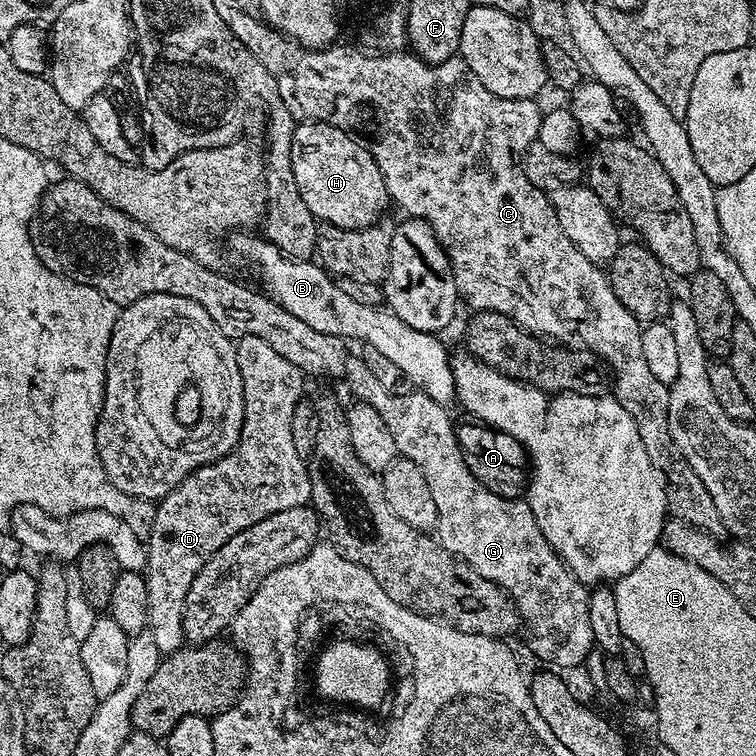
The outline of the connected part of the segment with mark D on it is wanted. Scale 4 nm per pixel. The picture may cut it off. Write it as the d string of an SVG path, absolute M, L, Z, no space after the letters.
M244 336L235 341L238 374L242 374L242 394L244 395L244 421L238 442L221 460L214 464L204 464L189 472L187 478L170 494L156 504L156 513L152 529L146 537L148 550L148 625L154 634L154 642L161 654L177 652L185 643L182 630L182 614L186 594L190 590L190 582L206 566L206 562L234 534L246 530L246 526L254 526L254 522L262 522L270 514L278 514L278 510L290 510L294 506L308 504L312 498L312 487L308 477L310 468L305 457L298 454L294 446L294 410L305 395L305 373L298 366L286 362L270 342L262 342L262 338Z

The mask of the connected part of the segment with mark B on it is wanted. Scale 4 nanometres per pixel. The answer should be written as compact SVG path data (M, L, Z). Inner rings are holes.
M244 230L229 235L226 240L227 247L229 244L242 259L249 260L256 267L256 272L264 283L263 291L271 296L274 302L290 310L294 318L306 322L306 326L314 330L322 330L322 334L339 336L345 342L365 340L372 352L382 354L382 358L390 358L390 362L394 362L394 366L402 370L404 379L413 389L425 392L430 398L434 398L434 402L445 406L456 400L452 356L447 346L440 341L439 335L414 330L414 326L406 326L406 322L389 312L387 307L359 303L350 298L319 263L308 258L287 256L263 235L248 235L252 234Z

